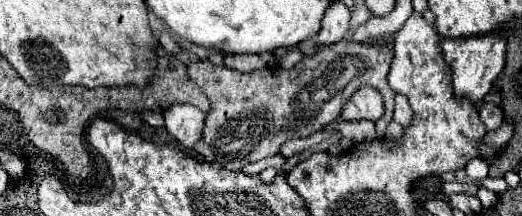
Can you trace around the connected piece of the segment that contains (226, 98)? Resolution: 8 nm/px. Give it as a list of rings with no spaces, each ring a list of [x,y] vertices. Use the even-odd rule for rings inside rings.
[[[344,38],[334,46],[316,50],[314,56],[306,56],[292,70],[264,68],[246,74],[230,70],[228,66],[216,66],[208,60],[188,64],[188,78],[202,88],[212,104],[210,114],[206,114],[202,140],[214,150],[216,160],[224,168],[242,170],[246,164],[280,154],[284,142],[306,138],[330,124],[338,118],[344,102],[360,90],[360,86],[378,88],[384,96],[384,114],[392,114],[394,92],[388,86],[386,76],[394,54],[384,46],[384,42],[386,38],[382,38],[382,44],[362,46]]]

